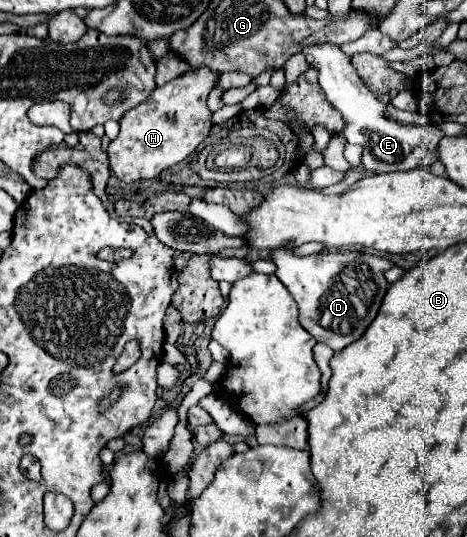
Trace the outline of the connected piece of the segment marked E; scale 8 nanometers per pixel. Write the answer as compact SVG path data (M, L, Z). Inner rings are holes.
M316 44L304 50L306 60L318 70L320 86L326 92L328 102L342 114L344 130L342 136L350 144L362 146L362 168L374 174L412 170L412 168L430 168L438 160L438 142L444 136L436 126L412 126L400 124L386 116L386 106L378 100L368 86L360 80L356 68L338 46L334 44Z

